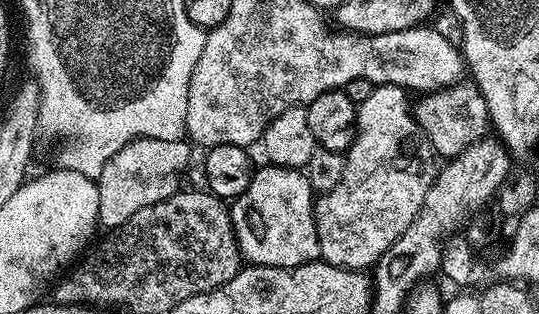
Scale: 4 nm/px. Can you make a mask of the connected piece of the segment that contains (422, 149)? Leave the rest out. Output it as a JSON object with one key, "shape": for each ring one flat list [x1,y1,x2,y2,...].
{"shape":[[384,83,375,86,373,93,364,102,357,104,356,130,352,145,344,155,346,167,344,166,342,171,342,182,335,185,332,190,317,196,314,205,314,220,316,221,316,233,320,237,321,258,334,267,346,267,350,271,373,268,381,255,400,238,401,234,411,225,416,215,420,213,421,206,424,204,425,194,428,193,429,187,433,185,436,174,436,164,434,165,436,152,433,145,428,141,428,137,423,133,420,125,413,117,411,100,408,101,406,98,408,98,408,92,405,87,394,87,390,83]]}

